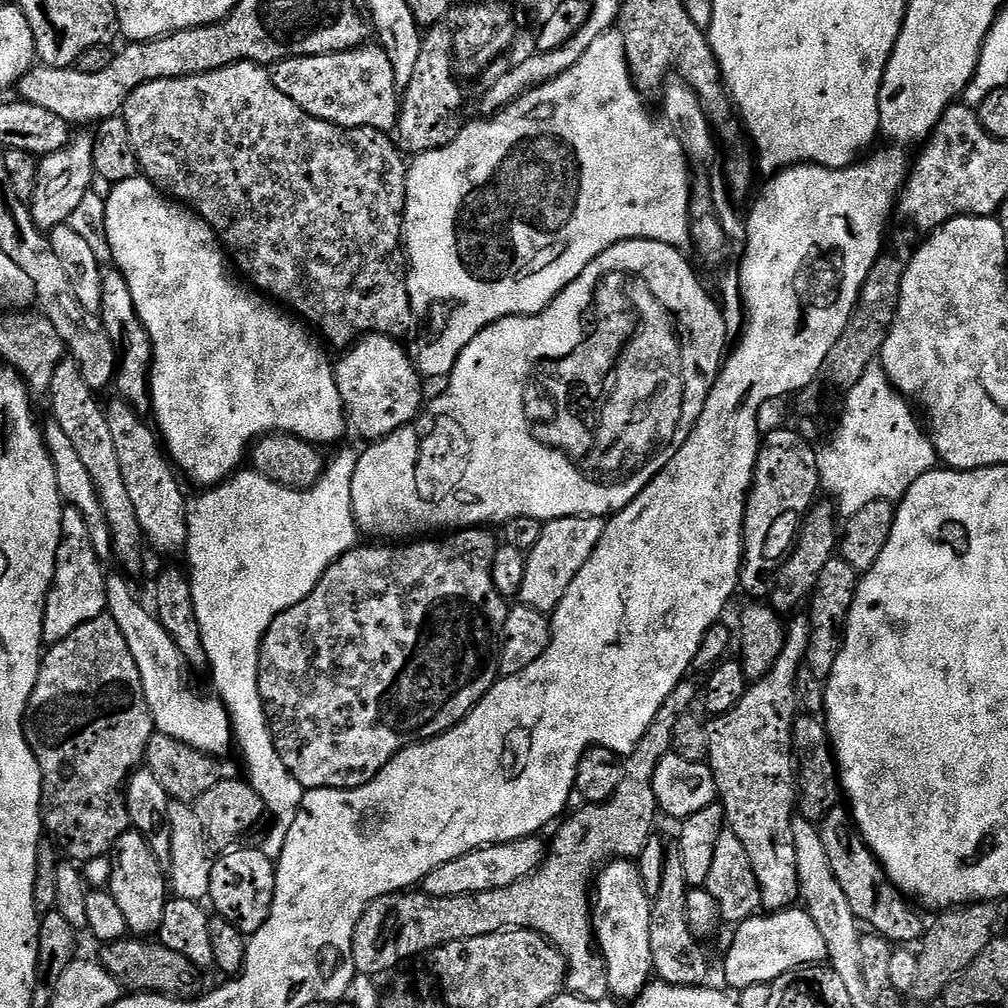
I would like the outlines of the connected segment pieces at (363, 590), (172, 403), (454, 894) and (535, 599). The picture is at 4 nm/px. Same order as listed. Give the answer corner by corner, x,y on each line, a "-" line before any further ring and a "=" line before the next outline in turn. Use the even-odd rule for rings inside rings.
473,526
439,538
420,538
415,542
372,542
376,544
351,548
324,571
310,595
274,618
260,647
260,697
268,710
268,722
272,726
278,754
288,773
305,790
357,788
369,784
403,748
419,744
421,740
433,740
465,720
472,707
496,685
501,675
500,641
510,604
494,584
492,563
498,540
488,532
491,531
487,527
=
143,175
123,180
120,184
113,184
110,191
112,193
107,193
104,201
104,221
106,222
104,234
108,238
107,251
112,252
113,258
116,259
113,260
115,267
124,273
126,282
130,282
130,294
134,294
134,306
152,339
153,362
150,383
154,413
156,412
154,424
166,445
167,455
181,469
184,467
198,483
204,484
200,486
215,486
224,483
229,476
233,475
243,465
240,464
243,460
245,463
250,449
262,436
270,436
274,432
286,432
293,436
301,436
303,440
308,440
317,446
325,446
324,444
332,444
335,440
342,439
344,431
349,431
350,420
346,415
344,399
340,397
338,392
333,361
331,359
328,361
327,354
316,345
317,337
315,335
312,337
307,332
309,329
295,315
285,311
279,303
273,302
267,295
261,294
251,287
248,287
249,289
243,288
232,277
233,269
230,264
230,269
228,269
228,264
224,261
225,253
222,251
218,233
202,217
196,215
191,208
170,202
169,197
=
539,835
523,836
505,844
488,844
484,848
475,848
472,852
462,854
442,866
438,866
428,877
421,881
421,889
430,896
438,898
458,898
466,894
478,894
486,890
502,890
506,886
514,886
514,882
525,880
531,872
536,872
543,864
546,855
545,841
540,841
=
567,516
547,521
542,538
527,553
526,578
522,581
519,603
529,604
539,612
551,614
570,590
578,570
586,566
590,554
598,546
604,533
605,521
599,516

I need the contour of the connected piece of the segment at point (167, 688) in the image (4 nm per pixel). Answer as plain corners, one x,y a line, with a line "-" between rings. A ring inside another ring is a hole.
108,576
107,615
112,616
118,622
122,634
126,634
126,646
130,646
134,662
138,662
138,674
142,674
142,686
152,711
152,720
156,724
156,732
166,734
178,742
186,742
186,746
205,752
208,756
224,758
234,748
234,729
228,709
215,695
203,696
188,685
188,661
178,650
174,638
170,638
166,626
162,626
159,615
136,597
131,582
127,580
129,577
124,576

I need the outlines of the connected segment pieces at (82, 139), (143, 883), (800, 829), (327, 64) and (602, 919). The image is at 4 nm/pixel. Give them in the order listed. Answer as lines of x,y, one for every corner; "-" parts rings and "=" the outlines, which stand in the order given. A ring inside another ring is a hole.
89,134
76,135
68,146
54,154
43,157
36,170
35,192
30,201
35,224
45,232
67,223
79,211
82,199
91,191
95,181
93,146
95,139
=
135,830
122,834
122,838
116,843
115,851
112,877
109,878
107,887
125,914
128,932
136,938
151,937
159,933
163,914
170,899
170,880
166,875
165,865
158,862
148,839
=
796,818
792,821
794,830
794,854
798,854
798,878
800,879
800,900
803,907
812,916
812,921
822,930
824,940
828,943
828,960
832,971
839,974
846,982
853,998
860,998
866,992
864,966
860,949
861,925
856,919
854,910
850,910
850,901
846,898
834,870
830,868
830,857
826,846
822,846
820,829
813,821
=
361,46
348,52
331,52
321,56
292,56
275,65
272,80
306,114
336,124
340,128
376,128
391,133
400,119
402,92
394,76
392,58
383,47
=
630,860
604,865
594,881
592,917
596,942
608,964
610,993
620,1000
635,1001
653,979
651,954
652,903
640,877
639,867

